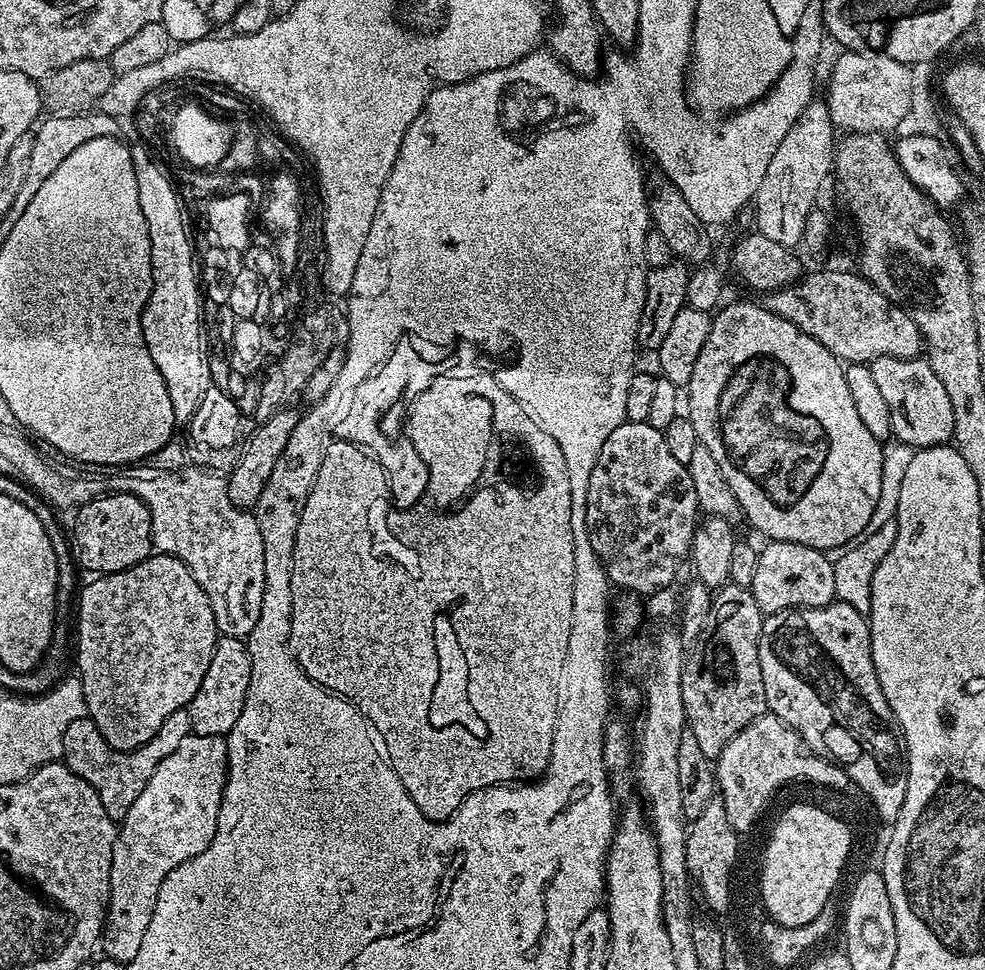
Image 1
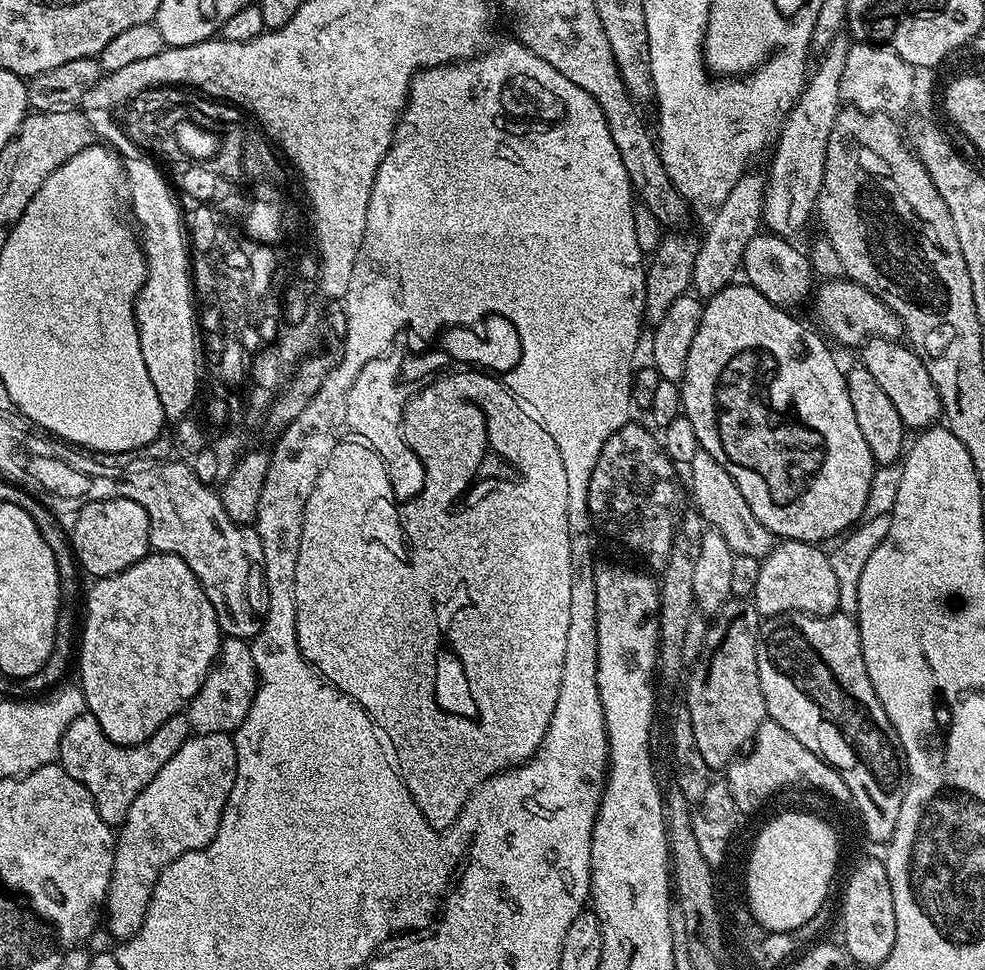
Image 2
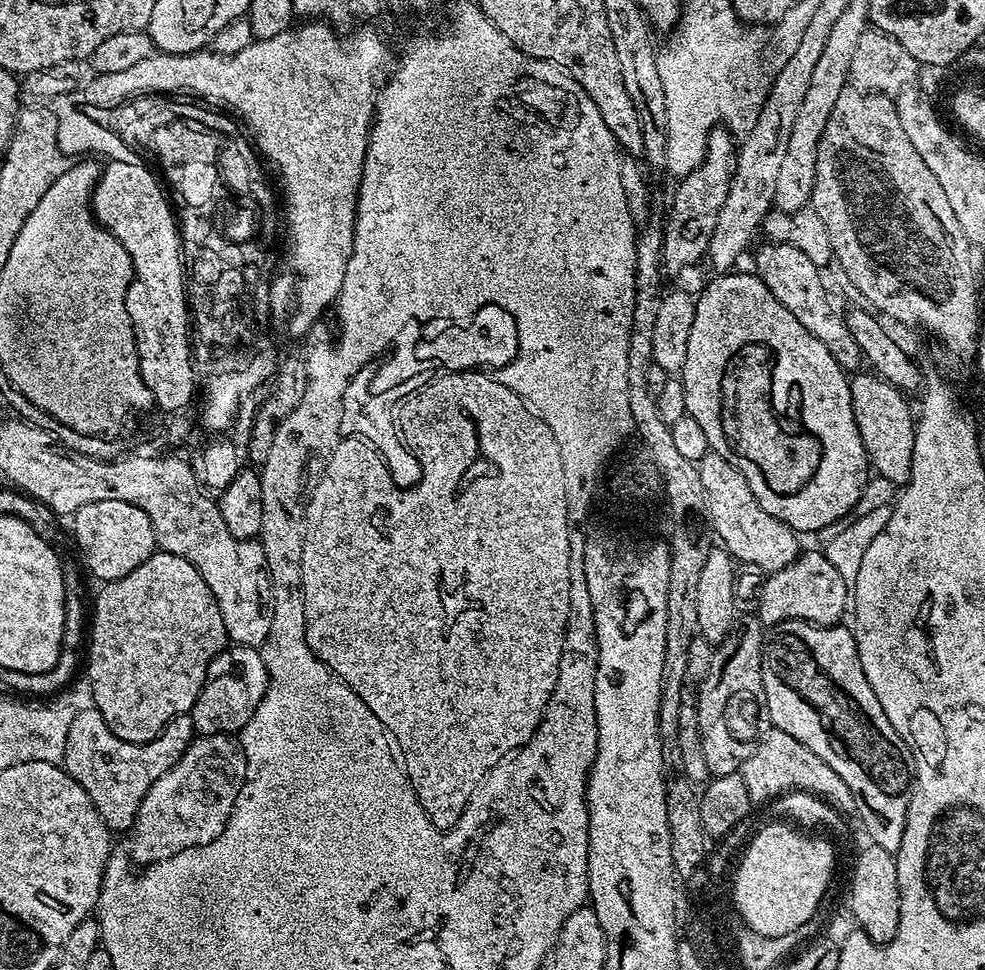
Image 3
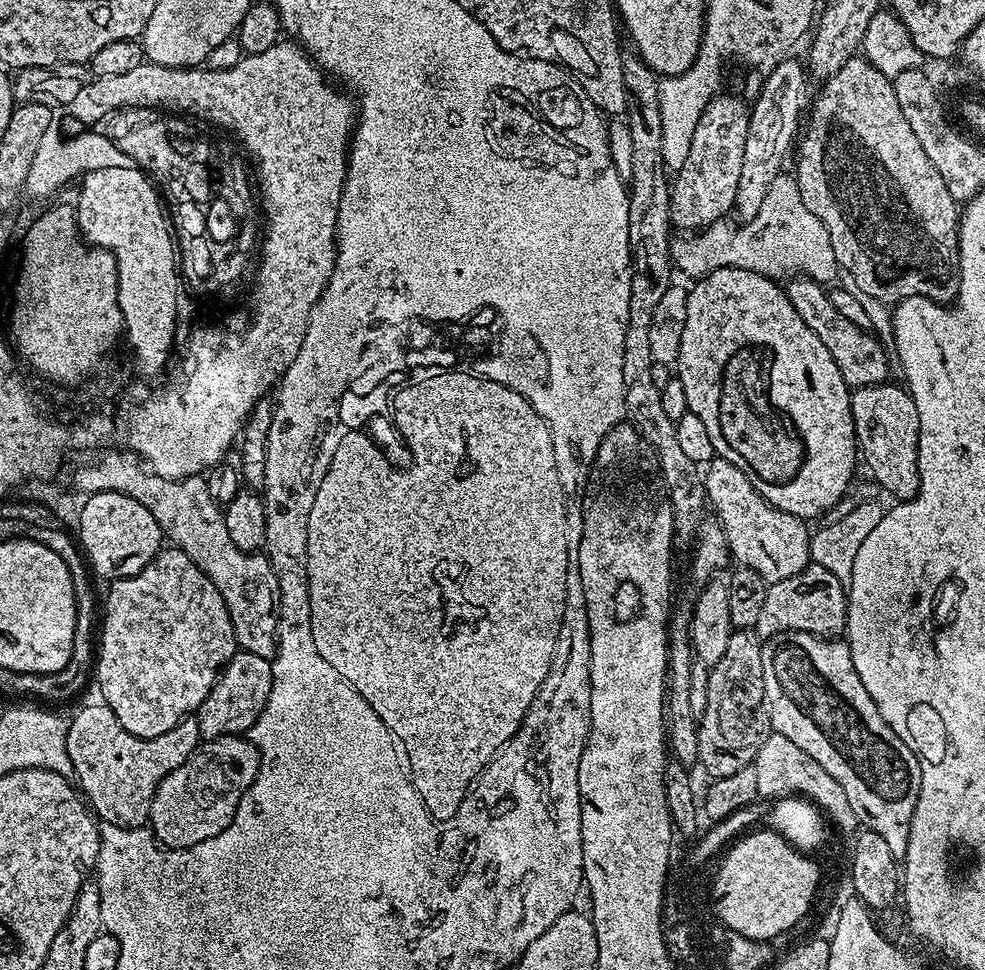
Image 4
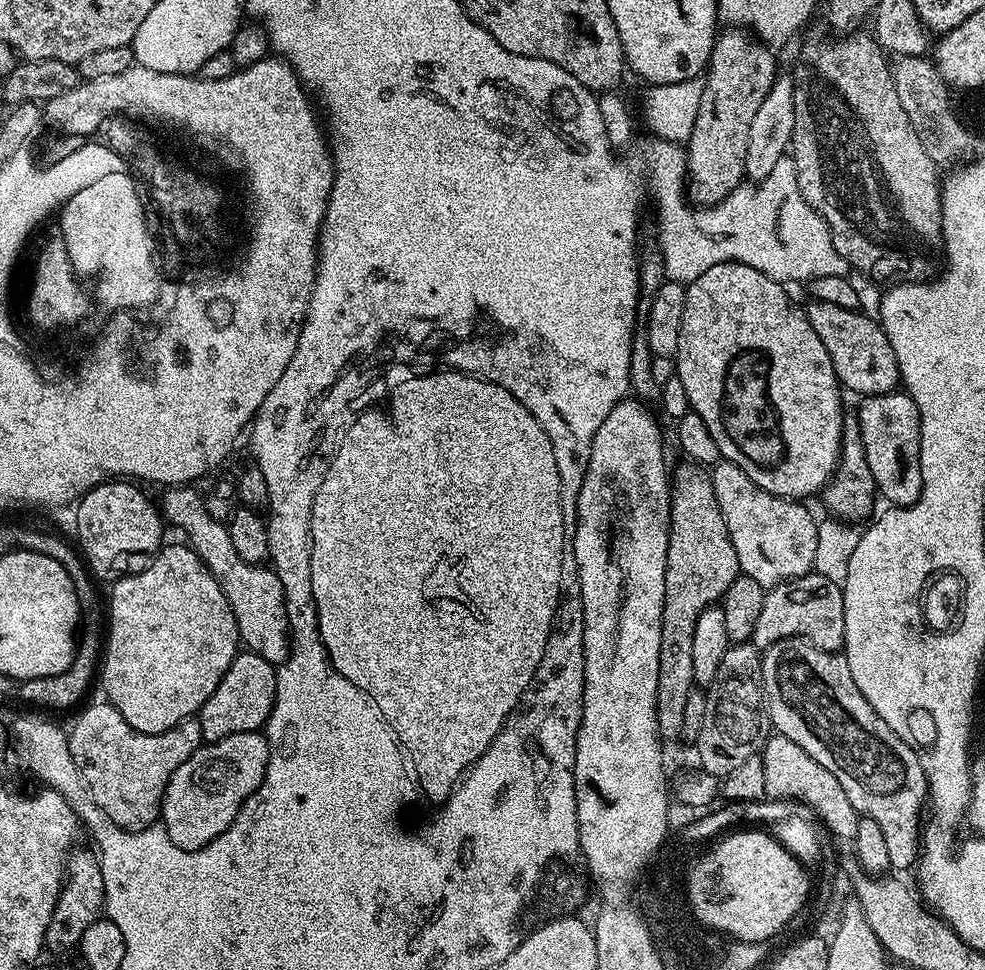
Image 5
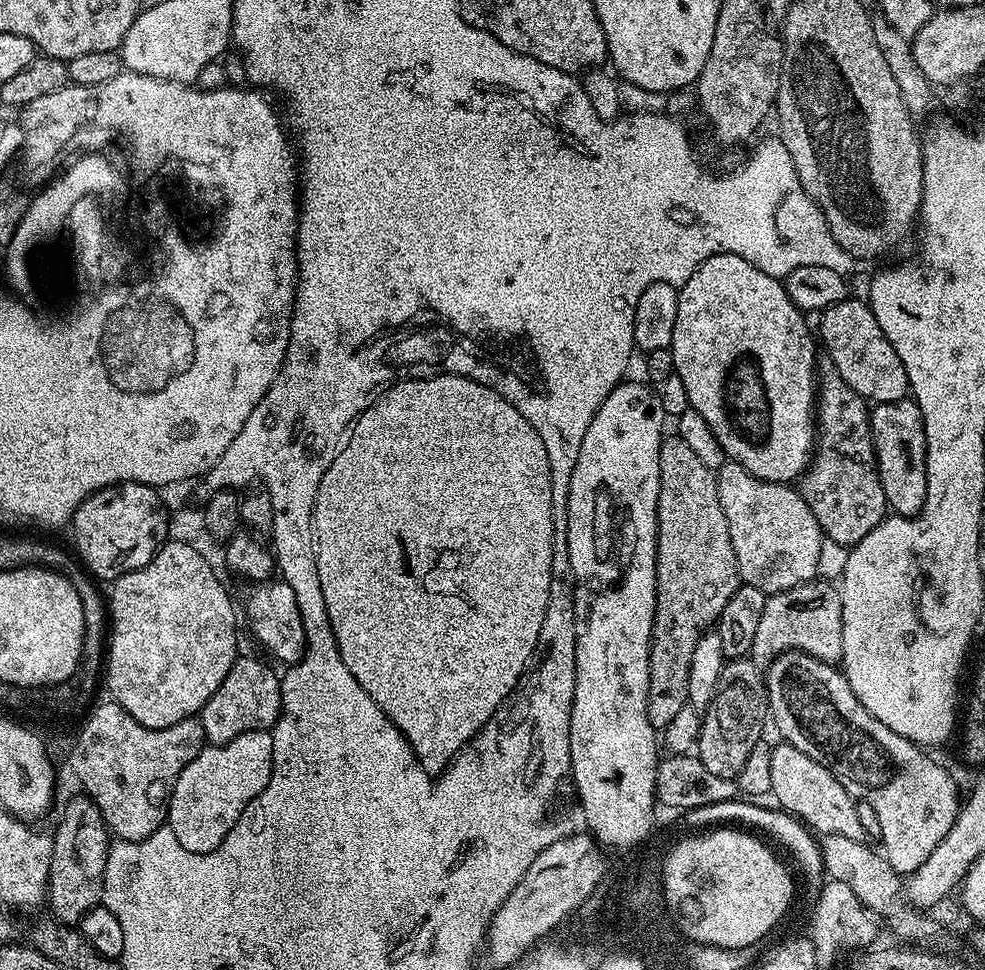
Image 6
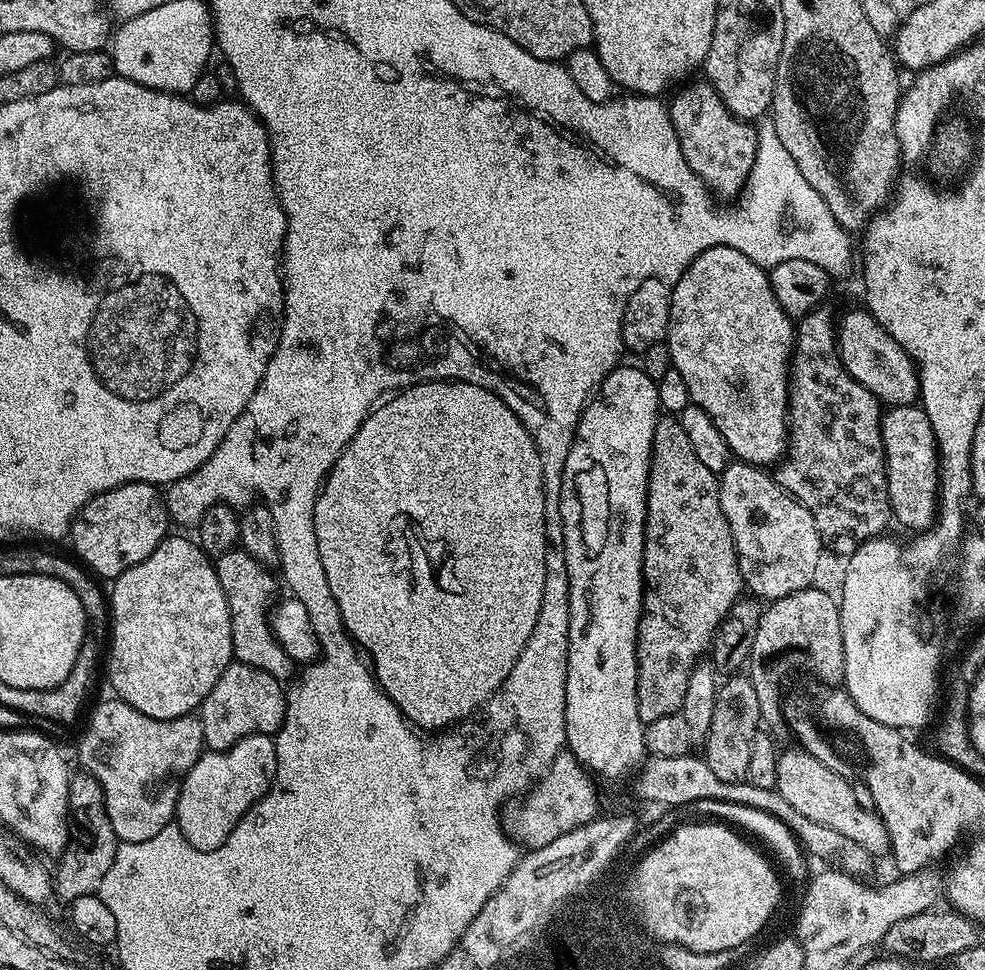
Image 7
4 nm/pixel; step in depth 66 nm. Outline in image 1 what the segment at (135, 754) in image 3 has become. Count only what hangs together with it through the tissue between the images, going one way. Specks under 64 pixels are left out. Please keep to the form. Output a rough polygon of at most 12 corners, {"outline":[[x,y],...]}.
{"outline":[[174,710],[141,748],[109,746],[83,716],[66,726],[62,762],[94,786],[108,817],[138,794],[193,735]]}

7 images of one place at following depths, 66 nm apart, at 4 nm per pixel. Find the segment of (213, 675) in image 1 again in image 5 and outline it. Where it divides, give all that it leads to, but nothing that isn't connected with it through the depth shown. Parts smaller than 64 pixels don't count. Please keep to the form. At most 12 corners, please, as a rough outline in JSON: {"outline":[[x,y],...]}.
{"outline":[[247,650],[200,707],[201,737],[260,732],[277,665]]}

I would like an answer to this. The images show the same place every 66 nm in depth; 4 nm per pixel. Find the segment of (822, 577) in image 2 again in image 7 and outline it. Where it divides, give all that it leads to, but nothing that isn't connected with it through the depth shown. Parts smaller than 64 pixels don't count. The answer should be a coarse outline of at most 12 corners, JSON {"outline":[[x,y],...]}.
{"outline":[[809,586],[764,608],[750,679],[785,731],[776,667],[792,652],[821,684],[844,678],[837,597]]}

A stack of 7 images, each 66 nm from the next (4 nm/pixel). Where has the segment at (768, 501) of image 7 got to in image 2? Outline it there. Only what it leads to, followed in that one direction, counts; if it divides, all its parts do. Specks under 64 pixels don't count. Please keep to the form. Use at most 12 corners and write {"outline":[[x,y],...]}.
{"outline":[[709,452],[686,472],[699,514],[733,554],[764,558],[772,532]]}

